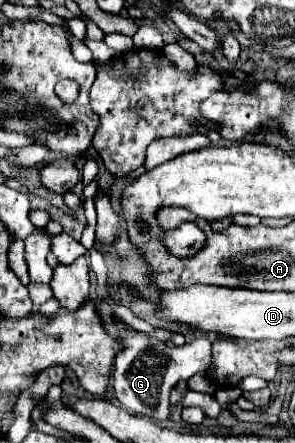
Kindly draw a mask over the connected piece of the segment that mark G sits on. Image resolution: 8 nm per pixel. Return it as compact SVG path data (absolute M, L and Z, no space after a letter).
M115 318L115 324L125 334L125 340L123 340L125 348L115 358L115 372L113 372L115 398L121 402L121 406L127 412L135 416L147 416L157 422L169 420L173 416L171 400L169 400L171 388L183 378L191 378L197 372L207 372L209 364L213 362L211 342L207 338L197 338L183 346L167 346L157 338L129 332L117 318Z

